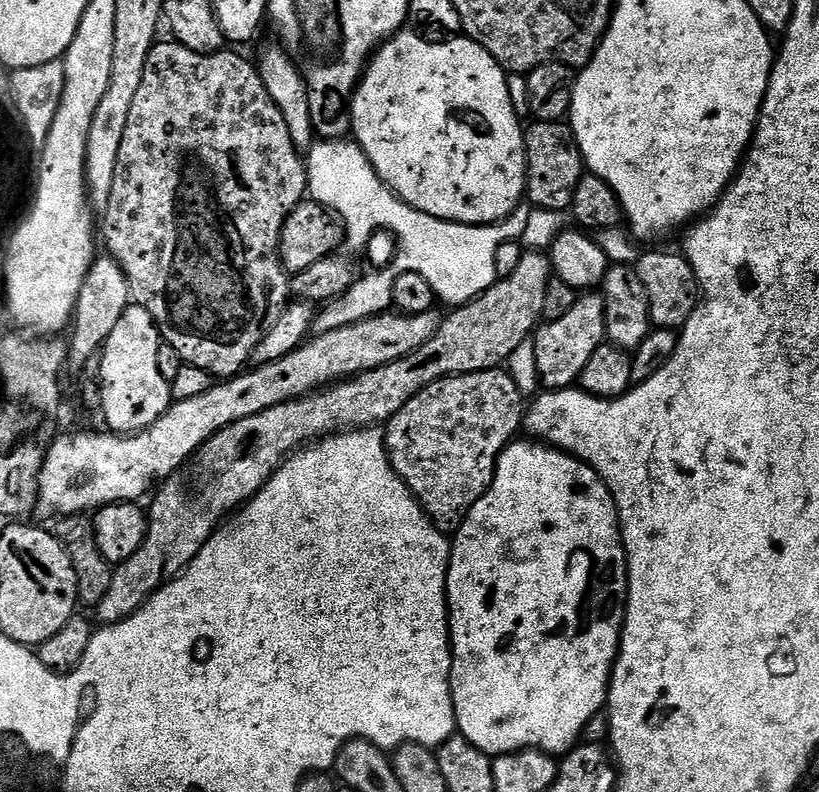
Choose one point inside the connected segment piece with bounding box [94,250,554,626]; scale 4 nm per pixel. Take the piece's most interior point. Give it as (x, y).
(476, 337)

